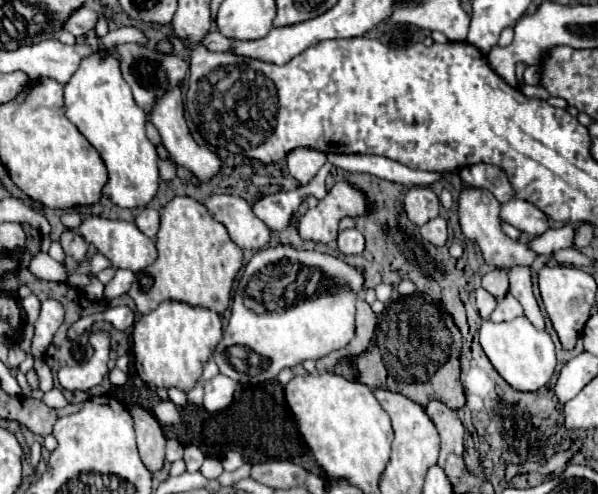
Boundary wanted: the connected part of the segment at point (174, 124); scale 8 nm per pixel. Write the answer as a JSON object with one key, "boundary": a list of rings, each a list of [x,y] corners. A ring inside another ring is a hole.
{"boundary":[[[176,86],[174,90],[162,94],[160,98],[156,98],[154,106],[152,106],[152,112],[150,112],[150,118],[148,118],[160,132],[160,138],[162,138],[162,144],[164,148],[168,150],[168,156],[178,164],[178,166],[184,166],[188,168],[190,172],[194,172],[194,176],[198,176],[200,180],[208,180],[212,178],[218,168],[220,168],[220,158],[210,152],[208,148],[204,146],[198,146],[186,126],[186,120],[184,120],[184,102],[182,102],[182,92],[180,88]]]}

